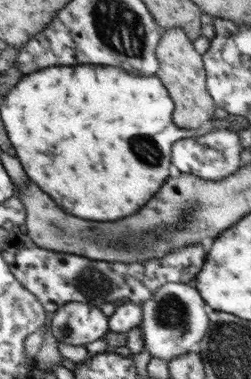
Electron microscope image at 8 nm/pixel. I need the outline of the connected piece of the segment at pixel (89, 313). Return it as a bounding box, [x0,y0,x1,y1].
[49,301,111,346]

